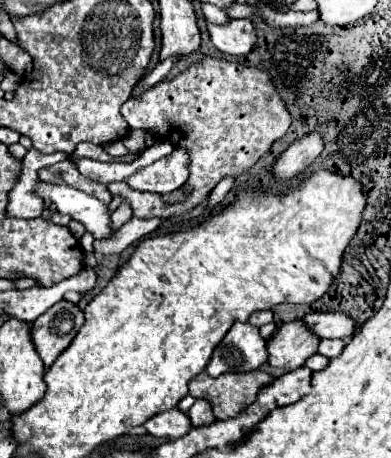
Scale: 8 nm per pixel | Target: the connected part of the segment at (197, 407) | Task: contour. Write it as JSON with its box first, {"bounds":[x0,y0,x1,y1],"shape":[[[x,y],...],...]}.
{"bounds":[187,399,215,427],"shape":[[[197,399],[197,401],[195,401],[195,405],[187,411],[187,417],[191,419],[193,427],[209,425],[211,421],[215,421],[215,417],[213,417],[213,413],[211,413],[209,401],[203,401],[203,399]]]}

